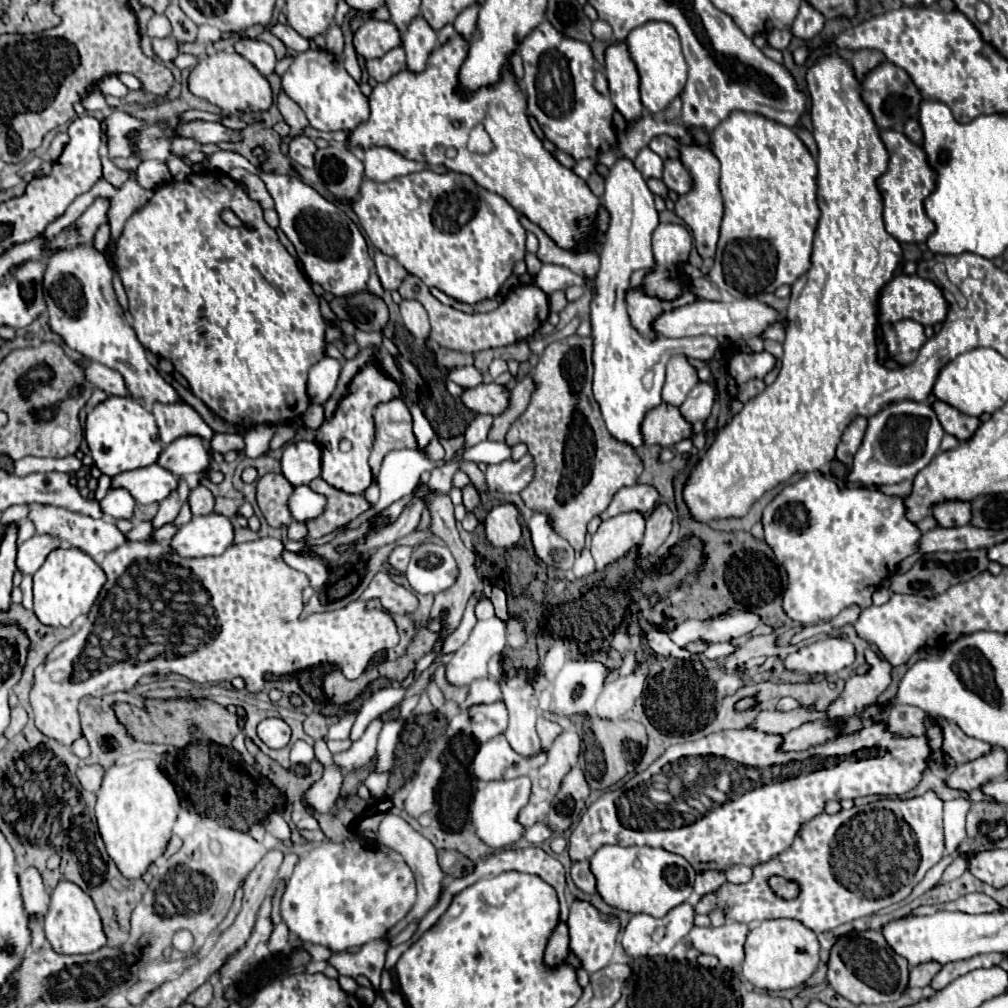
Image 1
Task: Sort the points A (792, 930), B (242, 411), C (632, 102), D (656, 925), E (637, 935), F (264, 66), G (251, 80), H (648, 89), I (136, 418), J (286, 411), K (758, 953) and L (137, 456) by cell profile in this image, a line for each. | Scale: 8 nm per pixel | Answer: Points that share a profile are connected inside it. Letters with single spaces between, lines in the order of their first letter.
A K
B J
C
D E
F
G
H
I L

